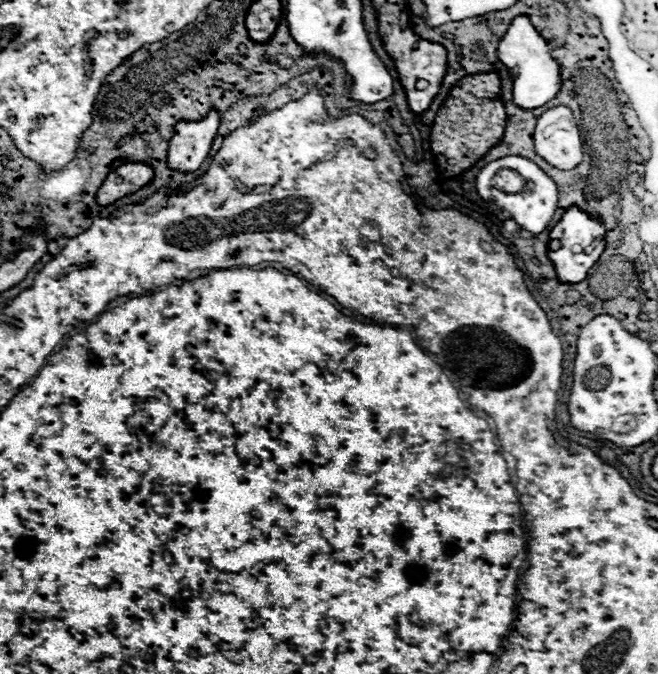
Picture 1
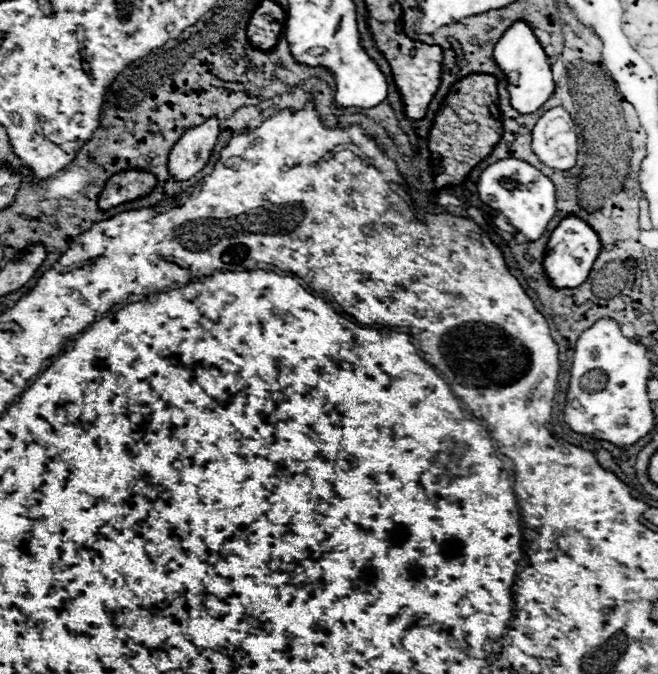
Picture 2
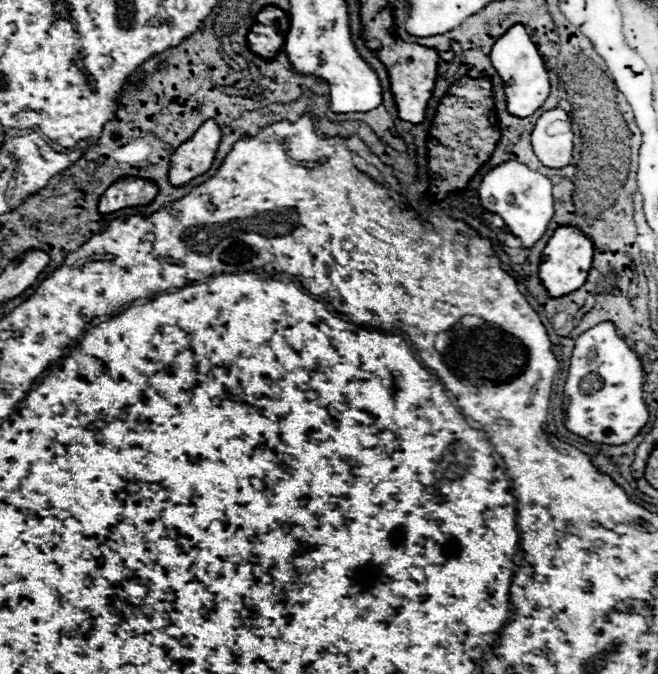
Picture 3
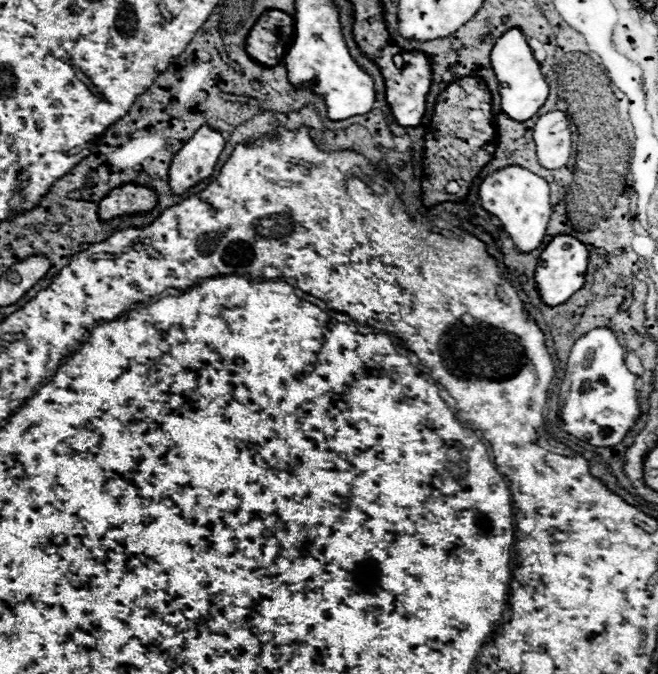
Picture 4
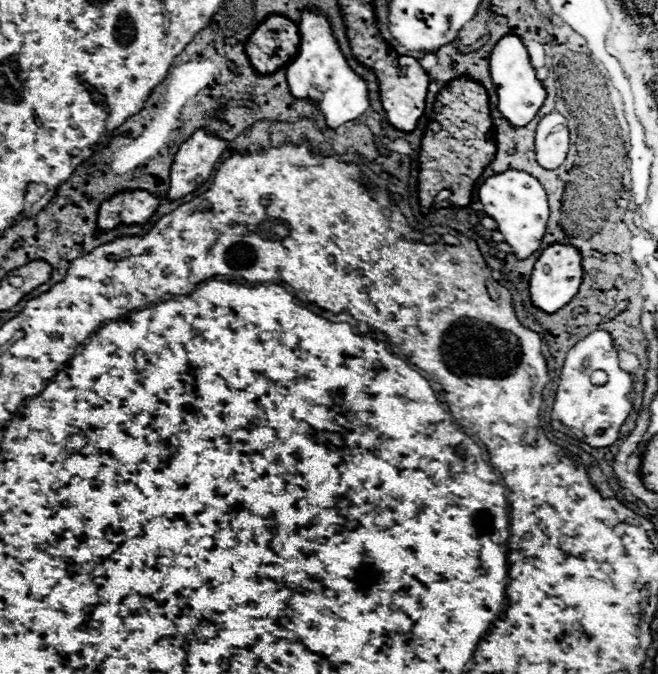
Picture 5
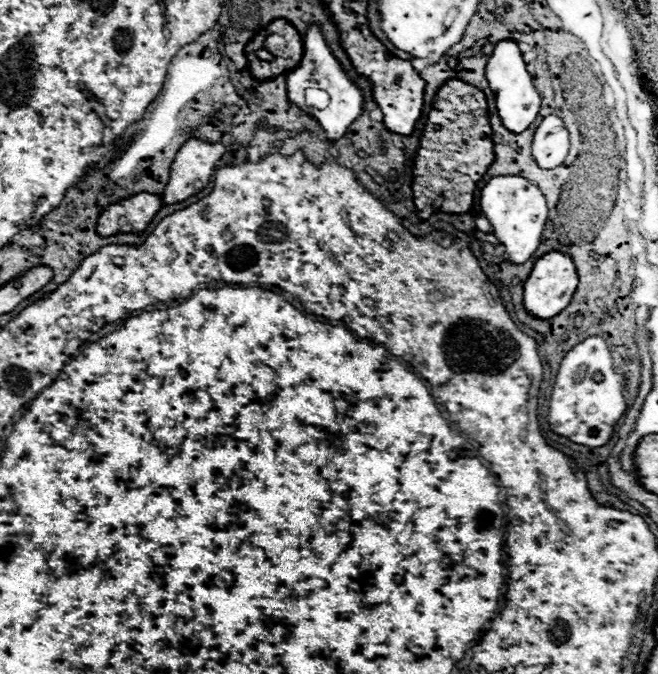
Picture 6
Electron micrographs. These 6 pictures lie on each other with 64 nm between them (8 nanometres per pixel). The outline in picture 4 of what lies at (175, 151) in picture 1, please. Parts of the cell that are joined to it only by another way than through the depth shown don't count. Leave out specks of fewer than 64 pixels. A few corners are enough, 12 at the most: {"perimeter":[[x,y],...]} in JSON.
{"perimeter":[[208,124],[174,154],[170,188],[208,178],[226,140]]}

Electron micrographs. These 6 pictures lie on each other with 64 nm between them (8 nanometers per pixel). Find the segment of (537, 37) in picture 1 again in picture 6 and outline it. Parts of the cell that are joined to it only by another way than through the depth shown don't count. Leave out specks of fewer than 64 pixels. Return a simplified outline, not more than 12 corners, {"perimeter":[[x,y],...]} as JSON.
{"perimeter":[[502,40],[486,78],[514,134],[538,116],[542,96],[514,40]]}

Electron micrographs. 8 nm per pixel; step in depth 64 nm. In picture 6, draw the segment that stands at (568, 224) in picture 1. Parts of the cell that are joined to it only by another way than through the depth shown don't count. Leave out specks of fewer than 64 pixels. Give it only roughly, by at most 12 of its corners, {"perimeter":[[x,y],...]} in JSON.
{"perimeter":[[550,250],[524,282],[524,306],[552,318],[578,286],[574,260]]}

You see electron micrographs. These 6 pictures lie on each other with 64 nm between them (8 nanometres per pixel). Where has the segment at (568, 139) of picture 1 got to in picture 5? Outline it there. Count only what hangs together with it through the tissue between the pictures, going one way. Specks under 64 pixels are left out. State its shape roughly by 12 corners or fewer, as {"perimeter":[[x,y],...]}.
{"perimeter":[[552,112],[536,128],[536,160],[554,170],[568,156],[568,122]]}

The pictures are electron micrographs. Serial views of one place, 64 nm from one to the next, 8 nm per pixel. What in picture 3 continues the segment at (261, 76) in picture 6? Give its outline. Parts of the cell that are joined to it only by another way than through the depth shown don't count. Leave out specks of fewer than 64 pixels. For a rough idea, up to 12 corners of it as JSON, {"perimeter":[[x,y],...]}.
{"perimeter":[[262,8],[248,30],[248,48],[274,58],[284,46],[288,12]]}

